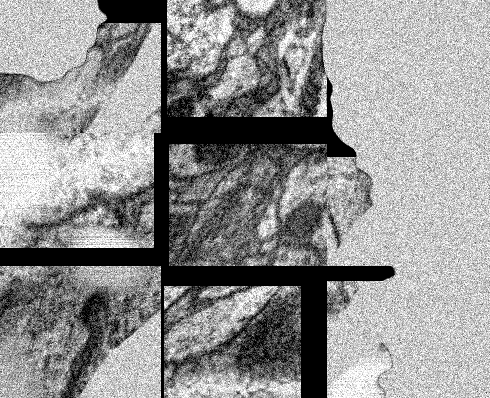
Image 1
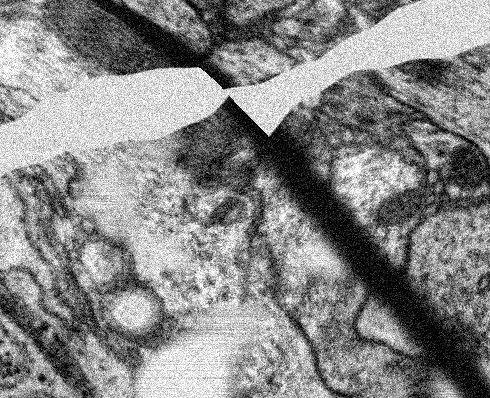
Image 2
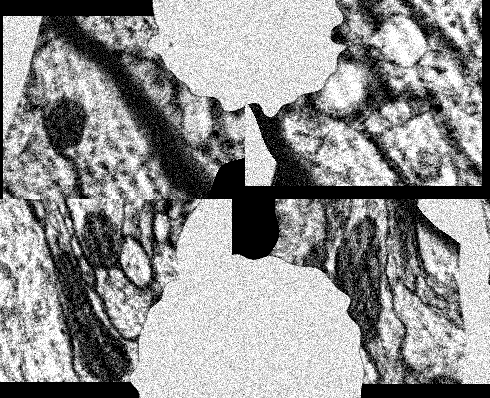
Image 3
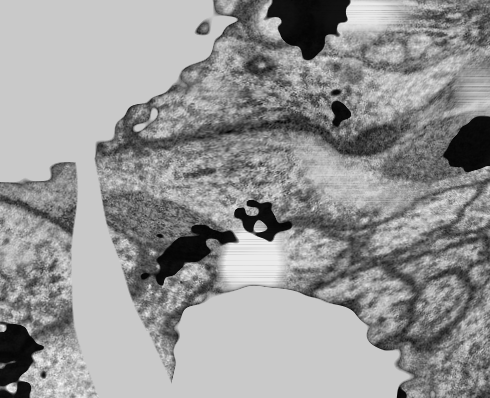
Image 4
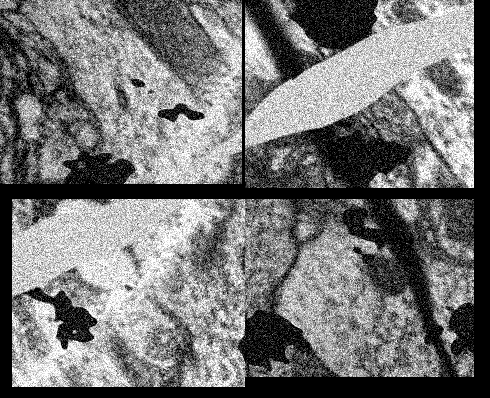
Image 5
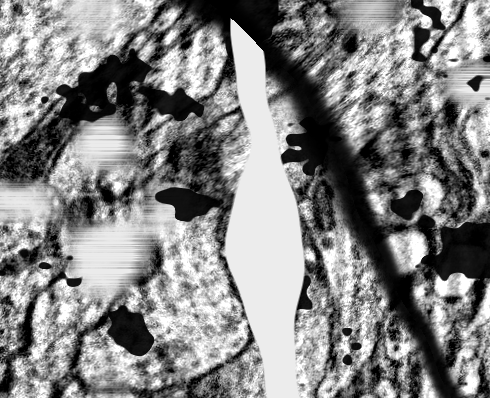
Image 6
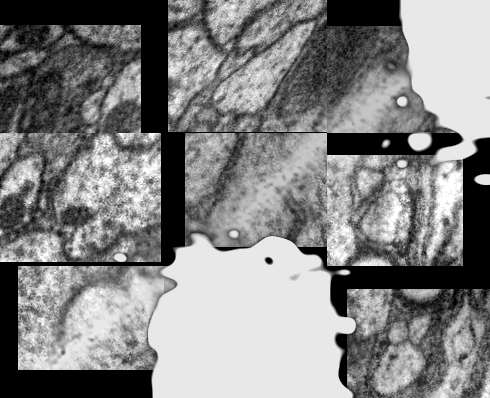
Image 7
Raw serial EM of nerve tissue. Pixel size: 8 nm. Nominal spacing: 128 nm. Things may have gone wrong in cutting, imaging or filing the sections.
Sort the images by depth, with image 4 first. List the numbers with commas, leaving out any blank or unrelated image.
4, 1, 7, 2, 5, 3, 6

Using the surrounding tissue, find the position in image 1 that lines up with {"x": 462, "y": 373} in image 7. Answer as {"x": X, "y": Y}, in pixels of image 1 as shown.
{"x": 298, "y": 83}

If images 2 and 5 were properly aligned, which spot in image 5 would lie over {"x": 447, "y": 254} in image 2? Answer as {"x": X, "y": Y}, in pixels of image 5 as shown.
{"x": 440, "y": 290}

